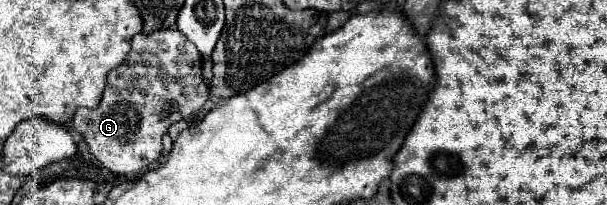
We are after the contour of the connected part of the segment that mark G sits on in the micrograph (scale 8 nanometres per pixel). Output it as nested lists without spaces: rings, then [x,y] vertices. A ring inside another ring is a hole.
[[[159,29],[147,35],[137,33],[131,39],[131,51],[125,61],[109,73],[99,107],[77,109],[71,125],[85,137],[91,153],[101,161],[103,167],[115,175],[131,175],[151,167],[153,161],[161,157],[161,137],[167,133],[169,125],[197,113],[207,99],[209,89],[202,77],[201,53],[197,53],[197,47],[185,35],[181,35],[177,29]]]

